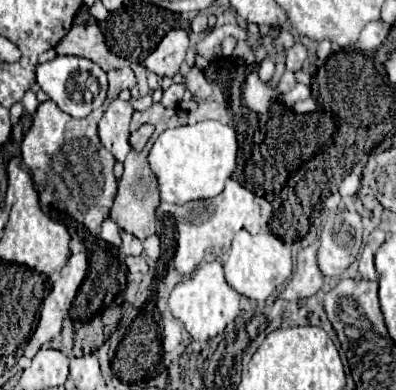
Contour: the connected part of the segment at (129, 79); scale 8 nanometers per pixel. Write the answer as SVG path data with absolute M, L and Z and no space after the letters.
M130 67L112 69L112 71L108 71L108 81L110 81L108 93L112 93L112 99L116 99L122 89L130 89L136 85L136 75Z

